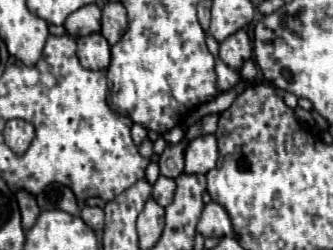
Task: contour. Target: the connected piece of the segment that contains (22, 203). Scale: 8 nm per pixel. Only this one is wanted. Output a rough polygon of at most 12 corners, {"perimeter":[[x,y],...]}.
{"perimeter":[[18,192],[24,232],[36,222],[40,208],[34,196]]}

